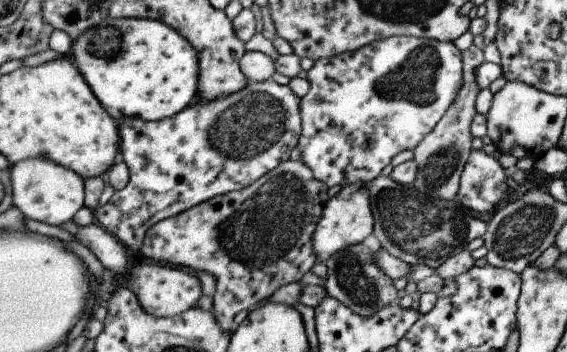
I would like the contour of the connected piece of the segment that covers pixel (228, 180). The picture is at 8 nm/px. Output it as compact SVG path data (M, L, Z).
M267 79L245 83L243 89L232 95L221 95L213 101L185 107L185 111L182 110L173 119L145 122L140 118L123 117L120 159L128 166L130 180L105 205L94 211L97 223L127 245L131 252L141 255L148 232L157 223L176 217L197 203L241 191L289 159L291 150L297 146L301 130L299 101L300 98L295 97L289 87Z

